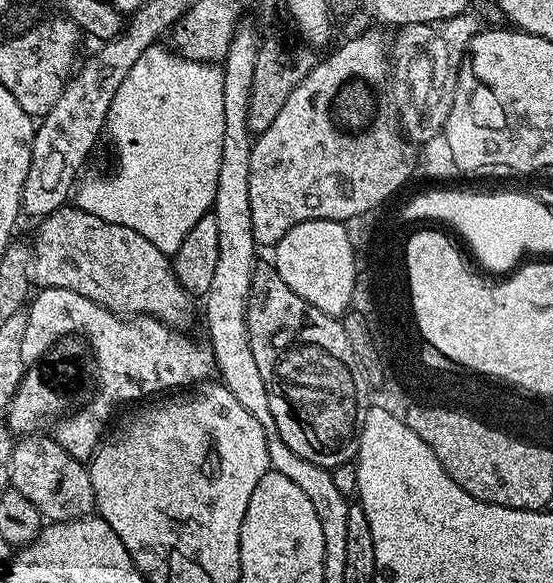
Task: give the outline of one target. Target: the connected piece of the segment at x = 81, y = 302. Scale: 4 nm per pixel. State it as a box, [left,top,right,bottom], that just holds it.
[23,288,214,460]

